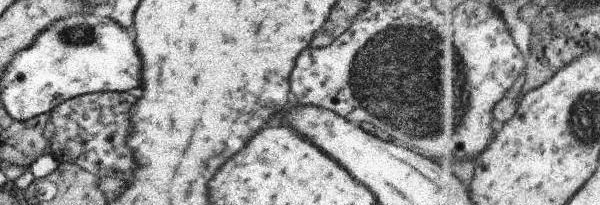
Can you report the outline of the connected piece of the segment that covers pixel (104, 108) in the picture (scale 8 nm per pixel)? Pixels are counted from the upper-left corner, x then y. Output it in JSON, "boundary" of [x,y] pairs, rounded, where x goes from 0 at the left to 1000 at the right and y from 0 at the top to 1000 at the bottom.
{"boundary":[[[228,444],[212,449],[155,449],[135,459],[102,498],[83,541],[80,595],[72,624],[72,668],[78,678],[83,717],[83,756],[97,795],[118,790],[142,834],[165,868],[195,863],[195,844],[215,844],[225,824],[225,785],[218,732],[210,707],[212,639],[218,629],[217,532],[232,473]]]}

